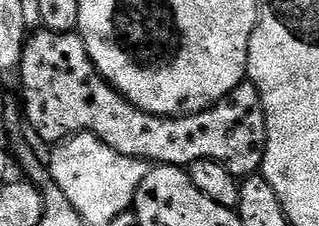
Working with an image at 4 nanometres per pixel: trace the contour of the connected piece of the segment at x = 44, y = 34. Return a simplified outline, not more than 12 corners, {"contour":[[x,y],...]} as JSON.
{"contour":[[79,34],[24,47],[22,111],[48,145],[255,175],[266,109],[250,81],[193,115],[146,113]]}

